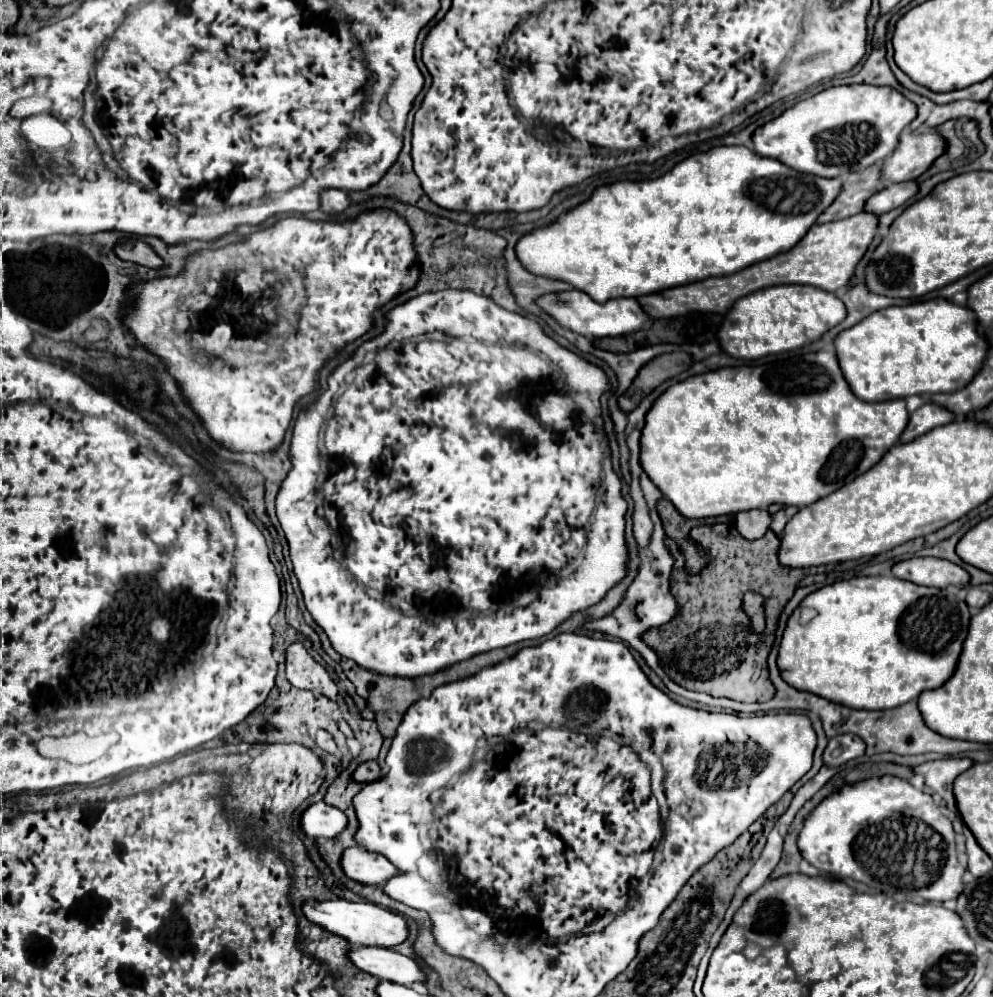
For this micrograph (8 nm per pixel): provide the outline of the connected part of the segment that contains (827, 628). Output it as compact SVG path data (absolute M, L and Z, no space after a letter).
M860 576L860 578L852 578L852 580L842 580L830 586L824 586L816 592L812 592L810 596L804 598L802 608L814 608L818 612L816 618L812 618L806 626L802 626L798 622L798 612L794 612L788 620L788 628L784 632L782 644L780 644L780 654L778 654L778 668L782 670L782 678L786 678L786 682L790 682L794 688L798 690L810 690L822 698L828 698L832 702L844 704L844 706L852 706L852 708L860 708L860 710L884 710L884 708L896 708L902 706L906 702L910 702L912 698L918 698L924 690L936 690L940 688L956 670L958 664L958 656L962 652L962 644L966 640L968 634L968 624L970 624L970 612L968 606L962 598L958 598L958 594L954 590L940 590L940 588L926 588L926 586L918 586L912 584L908 580L900 580L896 576Z

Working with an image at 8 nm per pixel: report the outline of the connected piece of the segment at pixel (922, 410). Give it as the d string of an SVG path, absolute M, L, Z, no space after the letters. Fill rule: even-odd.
M926 402L924 406L920 406L916 412L910 414L910 422L908 422L908 428L904 430L900 442L912 442L914 438L930 432L932 428L936 426L942 426L942 424L950 424L956 416L940 406L940 404L934 404L934 402Z

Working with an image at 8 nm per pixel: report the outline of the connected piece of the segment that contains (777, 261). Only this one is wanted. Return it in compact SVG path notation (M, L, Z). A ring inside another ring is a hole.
M860 212L856 216L828 222L828 224L816 224L808 230L808 234L790 250L784 254L778 254L774 258L768 258L764 262L752 264L736 274L722 276L722 278L708 278L702 282L694 282L680 288L670 288L658 294L650 294L646 298L640 298L642 308L656 320L656 318L670 318L670 316L682 316L688 312L718 312L726 314L726 310L732 308L732 304L748 296L760 288L768 288L780 284L807 284L818 286L828 292L838 292L850 284L850 278L866 254L868 246L872 244L878 230L878 216L870 212Z

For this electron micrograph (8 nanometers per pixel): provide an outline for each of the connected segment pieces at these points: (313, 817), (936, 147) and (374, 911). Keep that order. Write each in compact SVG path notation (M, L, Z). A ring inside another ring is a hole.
M316 802L302 814L302 830L312 838L336 838L346 826L346 814L326 802Z
M904 132L894 154L884 160L882 178L886 178L886 182L914 180L924 174L938 156L944 154L946 146L946 140L938 132Z
M344 898L324 900L324 902L306 902L304 914L308 920L316 922L318 926L322 926L338 936L344 936L356 948L360 948L360 946L394 948L408 938L408 924L402 914L390 912L390 910L370 904L370 902L348 902Z

